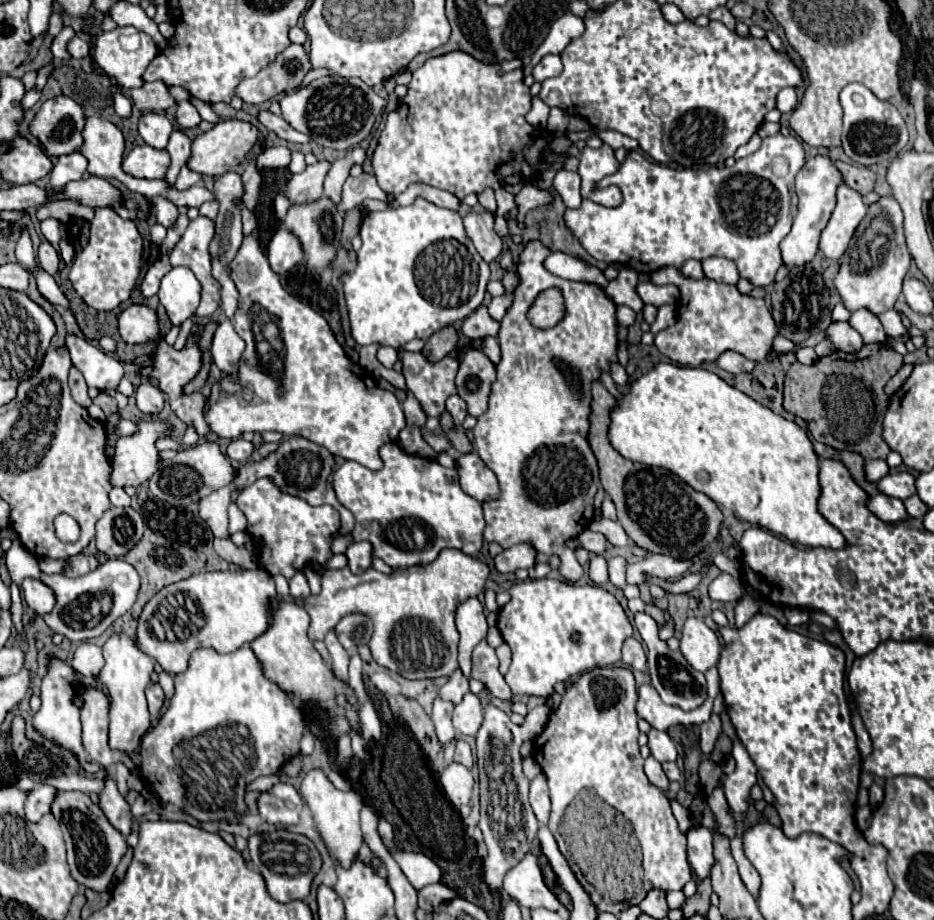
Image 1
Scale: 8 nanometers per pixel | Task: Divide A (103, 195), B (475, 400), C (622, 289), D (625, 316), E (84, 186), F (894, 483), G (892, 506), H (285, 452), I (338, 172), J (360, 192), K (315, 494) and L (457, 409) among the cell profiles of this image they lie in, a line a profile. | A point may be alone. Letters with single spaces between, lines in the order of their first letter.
A E
B
C
D
F
G
H K
I
J
L

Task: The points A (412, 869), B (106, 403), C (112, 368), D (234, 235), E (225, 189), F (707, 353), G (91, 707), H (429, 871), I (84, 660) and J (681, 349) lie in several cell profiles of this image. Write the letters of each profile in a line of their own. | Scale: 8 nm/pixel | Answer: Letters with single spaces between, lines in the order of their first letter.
A H
B
C
D E
F J
G
I

